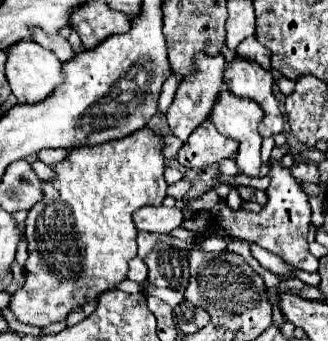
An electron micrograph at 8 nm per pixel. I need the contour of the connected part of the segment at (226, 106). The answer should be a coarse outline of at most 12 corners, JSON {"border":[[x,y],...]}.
{"border":[[219,91],[209,113],[219,133],[241,141],[241,173],[259,177],[263,111]]}

